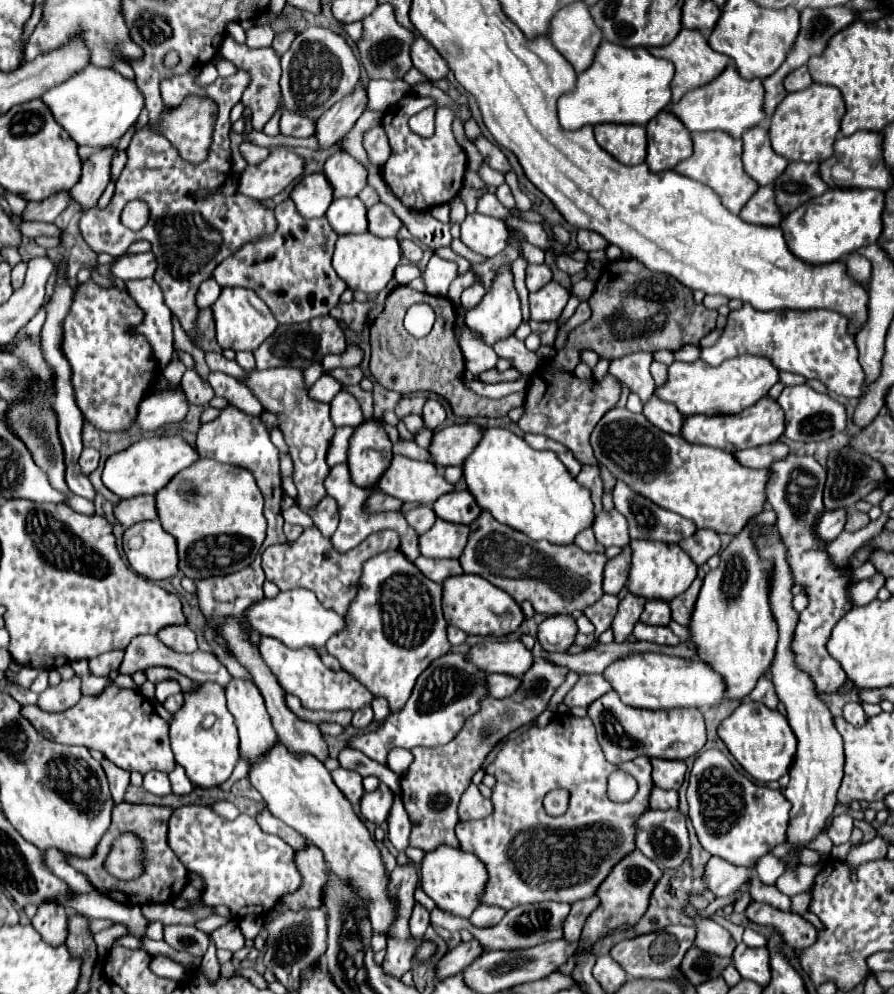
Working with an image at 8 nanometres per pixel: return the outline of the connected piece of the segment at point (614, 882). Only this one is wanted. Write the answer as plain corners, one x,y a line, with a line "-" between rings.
635,850
631,856
623,858
619,862
619,866
615,866
611,870
611,876
607,876
607,880
599,886
597,896
601,898
601,906
587,918
587,924
585,924
583,934
581,934
583,950
591,948
591,944
595,944
611,928
615,928
615,924
623,924
623,920
631,920
633,924
639,922
641,916
647,912
653,888
657,886
657,882
661,878
663,878
663,870
653,860
643,856
643,852

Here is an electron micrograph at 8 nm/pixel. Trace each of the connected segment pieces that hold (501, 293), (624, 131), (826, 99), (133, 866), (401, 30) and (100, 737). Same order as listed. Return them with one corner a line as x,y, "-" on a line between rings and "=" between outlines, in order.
501,268
493,286
479,302
479,306
469,312
463,312
463,316
469,330
479,334
479,338
487,346
509,338
523,322
521,304
513,286
511,270
=
599,124
593,128
597,144
621,164
645,162
645,128
635,124
=
813,82
809,88
789,92
775,108
769,124
769,136
773,150
787,160
823,162
833,152
833,142
839,134
839,120
845,112
841,92
835,86
=
123,832
113,840
103,866
117,880
129,882
139,878
145,872
143,840
135,832
=
379,4
373,14
369,14
363,20
363,38
357,42
359,60
363,68
367,70
369,78
385,78
385,80
397,80
403,78
403,74
413,66
411,64
411,44
415,42
415,32
401,26
395,18
395,10
391,4
=
113,680
107,682
101,694
83,696
65,712
43,712
37,704
29,704
23,708
23,716
27,716
31,724
35,724
35,728
39,728
49,740
99,750
107,760
123,770
147,774
149,770
171,772
175,768
169,742
169,724
155,712
155,706
145,696
135,690
121,688

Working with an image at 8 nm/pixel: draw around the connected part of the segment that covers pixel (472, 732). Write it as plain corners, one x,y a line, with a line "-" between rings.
537,658
537,662
531,666
531,672
523,674
519,692
503,700
497,698
483,700
483,708
467,720
459,736
455,736
451,744
439,748
411,750
415,760
409,766
407,774
401,776
403,804
409,814
409,820
415,824
411,830
411,846
423,848
427,852
437,850
439,846
459,848
459,840
455,836
455,826
459,822
457,804
461,794
471,784
471,776
481,768
485,756
491,752
495,742
503,740
509,732
529,724
547,708
555,690
565,682
567,672
569,668
565,666
557,666
547,658

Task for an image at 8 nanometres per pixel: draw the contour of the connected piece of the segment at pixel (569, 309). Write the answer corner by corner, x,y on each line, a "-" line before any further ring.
571,295
570,299
565,306
561,316
557,320
558,324
558,330
566,323
566,321
573,315
575,312
577,306
581,303
582,301
576,297
575,295

